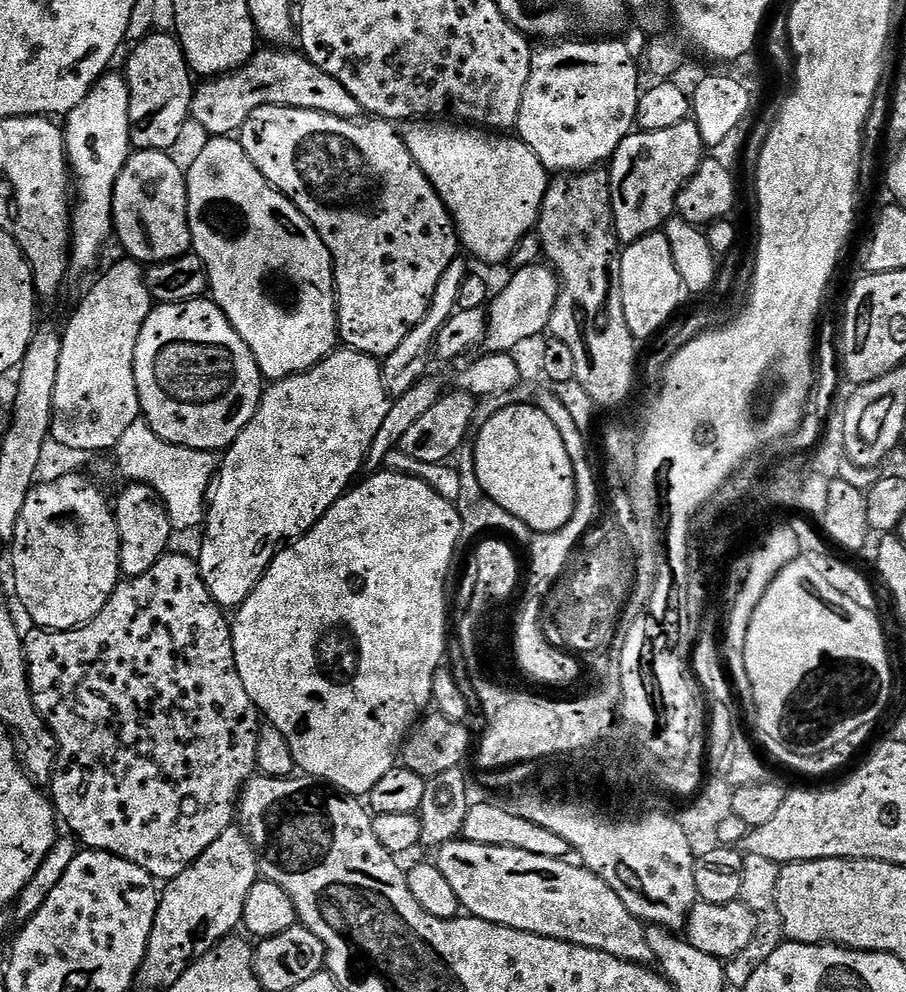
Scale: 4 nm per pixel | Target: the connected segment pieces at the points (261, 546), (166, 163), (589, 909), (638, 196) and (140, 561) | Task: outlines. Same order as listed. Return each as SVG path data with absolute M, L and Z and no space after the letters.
M343 346L337 347L335 352L330 353L325 360L318 362L310 370L287 376L285 380L269 383L263 389L260 405L254 418L250 418L250 422L246 422L242 434L238 434L238 438L234 438L234 442L223 453L224 461L222 459L219 461L214 483L209 488L206 497L206 515L202 525L204 541L200 544L198 563L202 582L206 582L206 590L210 590L216 604L225 610L235 610L244 604L246 598L254 590L254 586L262 578L262 574L268 569L268 563L275 558L281 545L308 533L324 517L326 510L330 510L330 506L334 506L337 498L343 496L349 488L353 487L354 481L361 475L361 473L359 474L360 467L362 469L365 467L368 451L374 438L378 438L378 430L382 426L382 422L386 422L389 407L390 397L384 385L384 370L381 361L370 354L362 354L358 350Z
M136 150L129 156L114 186L112 226L115 239L131 259L144 266L170 262L192 252L188 217L188 178L168 152Z
M463 838L446 842L435 849L434 856L435 865L469 916L605 952L631 964L653 963L644 921L630 914L622 898L586 866L579 868L568 858L542 858L542 854L526 854L510 846L482 846Z
M691 118L678 122L678 126L669 126L667 130L653 132L636 130L627 136L613 154L610 167L607 169L612 195L612 227L617 240L629 245L646 234L661 231L664 225L673 219L676 212L676 198L680 195L680 191L691 180L705 158L706 145L702 142L702 134L696 121Z
M131 482L123 485L120 497L114 500L116 525L120 535L120 571L125 577L141 576L169 551L174 529L168 510L151 488Z

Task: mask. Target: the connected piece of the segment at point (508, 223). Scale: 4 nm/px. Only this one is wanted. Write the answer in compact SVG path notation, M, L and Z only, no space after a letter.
M417 118L403 125L406 150L418 162L422 174L448 207L456 226L459 243L476 260L484 264L500 264L520 244L520 239L536 227L540 207L550 183L550 173L538 162L538 154L530 150L515 135L489 134L480 126L461 126L456 122L441 122L436 118Z

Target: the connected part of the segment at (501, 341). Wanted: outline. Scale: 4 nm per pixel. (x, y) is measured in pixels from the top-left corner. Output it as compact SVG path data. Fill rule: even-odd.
M528 264L525 268L520 268L508 280L508 285L501 290L500 293L495 293L494 299L491 301L490 307L487 309L488 314L488 334L486 337L486 346L488 352L506 352L511 353L512 348L519 346L523 340L532 340L541 331L547 329L550 322L550 314L554 302L560 293L560 278L552 271L551 267L543 266L539 268L536 264Z

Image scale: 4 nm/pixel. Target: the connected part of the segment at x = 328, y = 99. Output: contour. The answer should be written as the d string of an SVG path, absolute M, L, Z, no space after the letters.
M264 46L254 53L238 70L225 76L205 79L204 84L192 94L191 119L196 120L208 131L209 137L232 136L239 133L241 126L262 106L286 106L325 112L347 120L361 119L362 109L358 98L342 86L342 82L330 78L326 70L318 70L303 51L283 52L280 46Z

